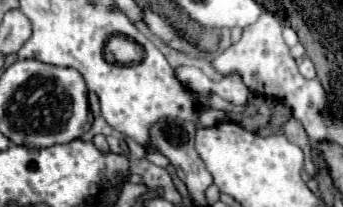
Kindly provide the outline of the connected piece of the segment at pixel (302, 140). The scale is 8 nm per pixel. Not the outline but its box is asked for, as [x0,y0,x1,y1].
[283,119,315,175]

